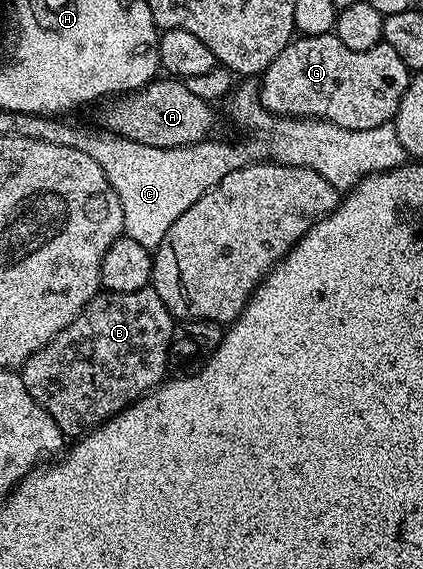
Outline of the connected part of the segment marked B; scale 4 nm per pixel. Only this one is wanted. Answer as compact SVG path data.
M152 286L145 289L137 289L137 293L103 291L91 298L85 305L85 309L81 309L79 316L65 329L61 329L61 333L57 333L57 337L53 337L53 341L46 343L41 350L33 353L24 361L21 368L23 384L27 392L33 397L33 401L37 401L37 405L41 405L41 409L45 409L45 413L49 413L49 417L53 417L53 421L57 422L58 428L62 430L65 437L82 436L92 428L98 427L104 419L123 411L129 404L134 403L136 399L139 399L149 391L154 391L160 383L164 382L165 376L168 374L166 371L171 353L171 334L174 333L176 326L176 320L169 313L165 301L161 301L161 297L157 297L157 293Z

